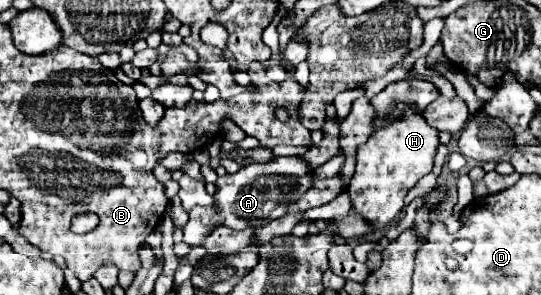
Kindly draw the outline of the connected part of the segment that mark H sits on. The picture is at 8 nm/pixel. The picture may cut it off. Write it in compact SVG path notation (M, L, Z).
M413 104L407 106L401 118L375 130L373 138L359 146L355 174L349 182L349 196L353 208L365 216L373 230L385 228L405 206L407 192L433 170L435 154L439 146L439 130L431 128L423 112Z

